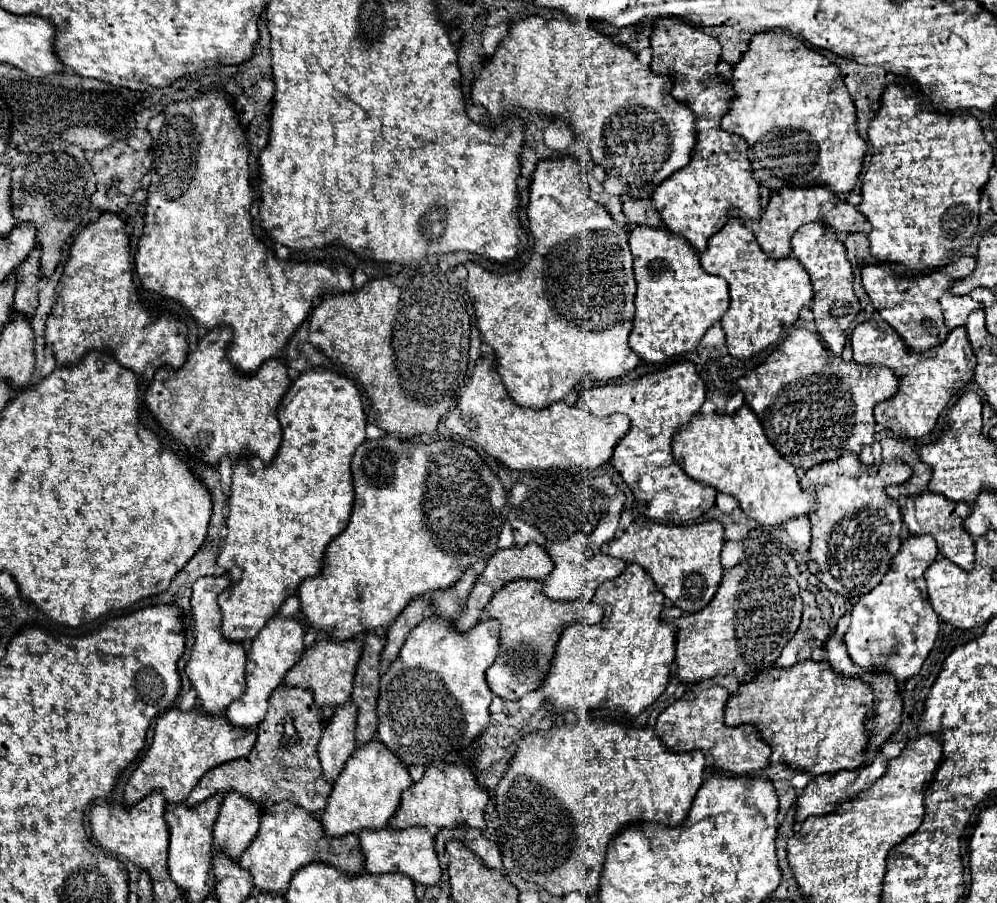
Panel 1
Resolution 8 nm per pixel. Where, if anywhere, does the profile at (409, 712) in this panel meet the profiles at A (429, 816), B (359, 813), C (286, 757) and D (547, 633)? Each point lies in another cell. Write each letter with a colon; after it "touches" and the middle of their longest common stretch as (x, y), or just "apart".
A: touches (439, 765)
B: touches (393, 753)
C: apart
D: touches (496, 656)

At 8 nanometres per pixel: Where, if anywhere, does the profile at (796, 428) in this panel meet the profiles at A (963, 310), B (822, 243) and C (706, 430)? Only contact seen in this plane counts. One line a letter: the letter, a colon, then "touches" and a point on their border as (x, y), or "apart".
A: apart
B: touches (824, 344)
C: touches (767, 437)

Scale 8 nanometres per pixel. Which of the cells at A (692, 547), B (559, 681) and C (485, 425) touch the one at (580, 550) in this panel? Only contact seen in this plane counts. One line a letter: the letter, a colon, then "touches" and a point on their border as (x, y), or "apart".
A: touches (609, 555)
B: touches (608, 581)
C: touches (564, 468)

